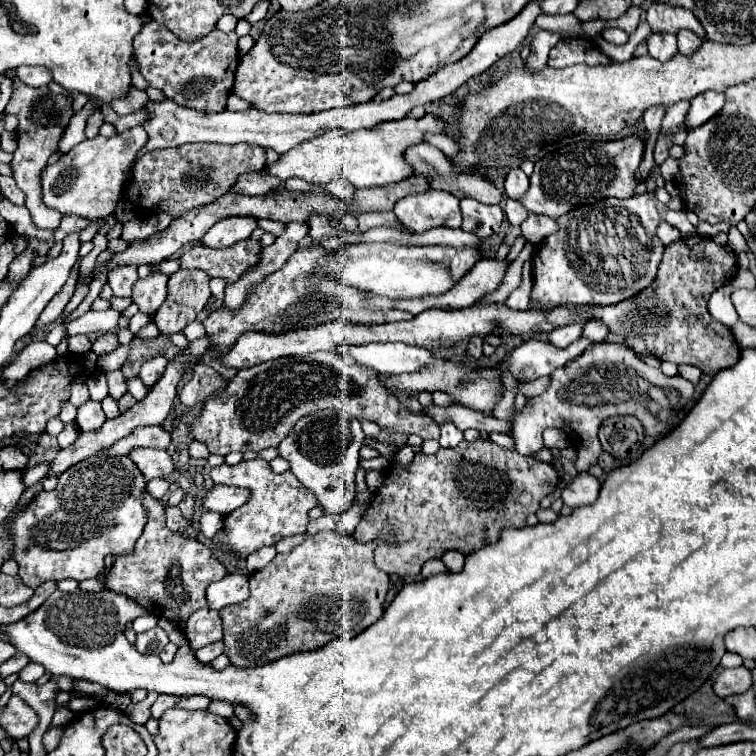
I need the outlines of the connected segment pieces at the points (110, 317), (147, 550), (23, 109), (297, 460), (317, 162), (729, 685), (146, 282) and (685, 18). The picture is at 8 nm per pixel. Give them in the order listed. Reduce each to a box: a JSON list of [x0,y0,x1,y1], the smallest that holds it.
[[67,308,119,336],[107,492,227,632],[3,70,73,230],[279,410,365,514],[265,114,445,188],[713,666,753,698],[133,268,169,314],[647,2,705,40]]

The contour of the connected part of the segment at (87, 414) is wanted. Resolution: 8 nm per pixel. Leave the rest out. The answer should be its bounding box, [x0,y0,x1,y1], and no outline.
[77,400,107,432]

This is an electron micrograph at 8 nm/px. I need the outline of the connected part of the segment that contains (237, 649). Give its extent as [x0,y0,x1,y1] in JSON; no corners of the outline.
[219,530,389,666]

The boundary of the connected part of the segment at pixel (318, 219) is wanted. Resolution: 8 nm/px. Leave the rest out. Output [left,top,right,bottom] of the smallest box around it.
[307,214,341,240]

